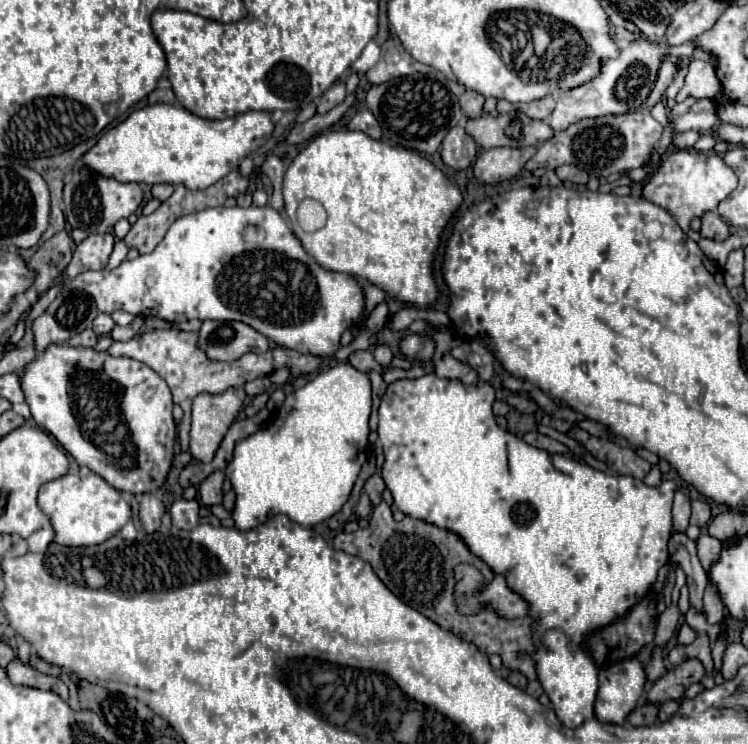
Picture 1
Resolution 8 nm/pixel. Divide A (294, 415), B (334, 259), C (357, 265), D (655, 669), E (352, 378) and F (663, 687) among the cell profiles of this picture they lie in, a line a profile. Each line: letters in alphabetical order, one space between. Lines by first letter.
A E
B C
D
F

